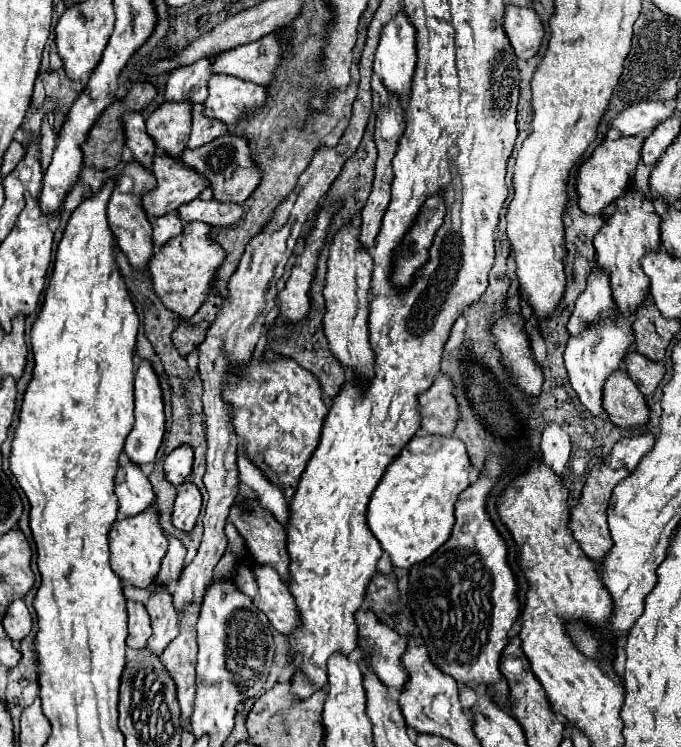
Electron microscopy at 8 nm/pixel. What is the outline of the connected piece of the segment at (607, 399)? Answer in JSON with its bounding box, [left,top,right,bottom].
[602,368,648,428]

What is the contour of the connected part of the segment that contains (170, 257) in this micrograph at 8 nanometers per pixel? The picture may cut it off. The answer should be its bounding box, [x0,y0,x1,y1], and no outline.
[148,222,224,320]

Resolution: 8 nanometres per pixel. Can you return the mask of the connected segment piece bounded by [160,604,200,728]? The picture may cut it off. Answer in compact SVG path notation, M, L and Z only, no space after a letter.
M186 604L180 618L180 634L166 646L160 654L162 664L172 674L178 688L178 702L182 708L182 716L188 728L188 712L192 712L192 700L196 696L194 674L196 674L196 616L200 612L200 604Z

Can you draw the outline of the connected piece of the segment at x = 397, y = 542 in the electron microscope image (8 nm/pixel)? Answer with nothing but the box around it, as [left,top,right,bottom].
[368,432,470,570]

